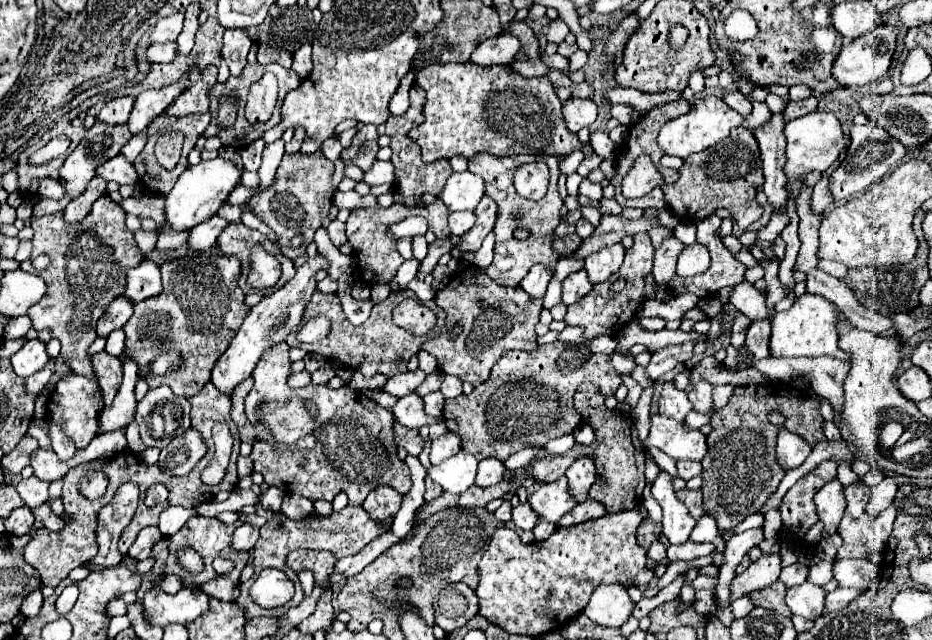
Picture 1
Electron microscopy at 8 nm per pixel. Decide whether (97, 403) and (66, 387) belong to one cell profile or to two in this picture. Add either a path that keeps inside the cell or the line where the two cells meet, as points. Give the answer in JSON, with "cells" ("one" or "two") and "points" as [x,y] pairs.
{"cells":"one","points":[[82,398]]}

